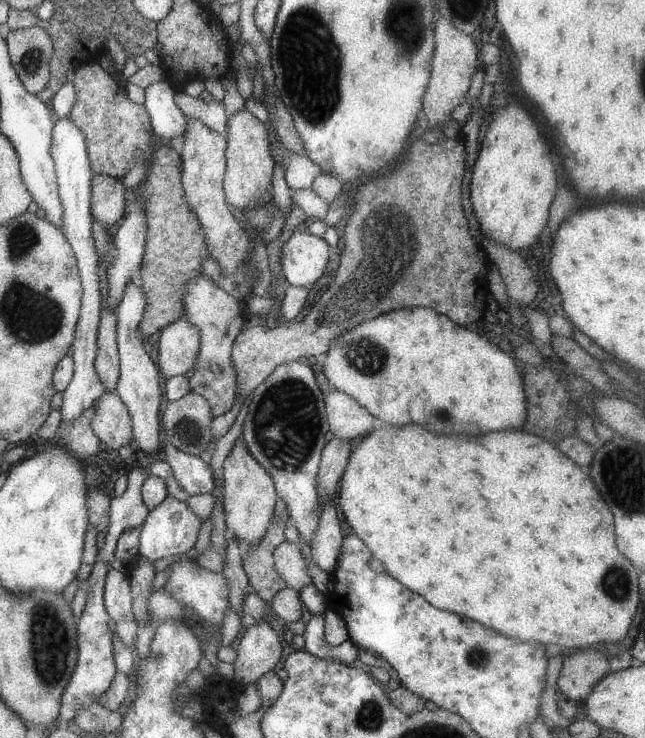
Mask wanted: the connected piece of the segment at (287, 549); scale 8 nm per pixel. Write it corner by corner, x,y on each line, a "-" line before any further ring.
283,541
275,547
272,556
273,568
285,582
285,587
299,591
303,586
312,583
305,559
300,554
298,542

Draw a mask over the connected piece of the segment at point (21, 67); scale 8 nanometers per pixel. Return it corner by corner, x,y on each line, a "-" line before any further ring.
25,27
7,33
5,44
11,66
23,88
35,94
49,82
49,61
53,54
51,38
41,27

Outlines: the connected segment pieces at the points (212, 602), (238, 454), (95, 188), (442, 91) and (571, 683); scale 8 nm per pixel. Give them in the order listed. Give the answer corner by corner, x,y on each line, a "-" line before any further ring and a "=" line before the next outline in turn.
181,556
179,561
175,561
169,566
169,574
163,590
173,600
177,600
183,608
186,607
197,612
207,624
221,628
225,612
229,610
227,600
229,590
227,590
227,580
223,578
223,574
209,572
209,570
201,568
195,560
=
241,439
235,440
225,456
223,468
224,521
231,536
236,537
243,547
257,546
263,538
269,521
273,518
273,505
277,498
272,478
253,458
=
104,174
91,178
91,216
101,226
119,222
129,208
131,192
123,188
120,179
=
438,17
433,23
433,56
431,57
431,72
429,82
425,86
425,94
421,98
421,112
427,117
428,124
443,125
451,116
453,109
464,102
471,75
479,63
475,44
469,35
459,32
443,17
=
591,648
571,650
565,654
556,688
581,705
593,685
608,672
609,662
601,652

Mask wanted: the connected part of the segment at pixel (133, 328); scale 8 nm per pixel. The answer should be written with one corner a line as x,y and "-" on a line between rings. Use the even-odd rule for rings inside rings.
129,280
127,286
123,290
123,296
121,300
117,303
115,309
115,316
117,316
116,324
116,342
119,358
119,378
115,382
114,393
120,398
121,402
127,408
129,412
129,420
131,420
131,438
133,438
134,444
137,446
135,451
142,451
144,454
153,455
159,446
159,416
160,413
160,400
161,391
159,389
159,376
160,373
155,369
155,364
151,361
149,356
143,350
144,341
140,336
139,330
139,320
143,318
143,309
145,308
145,294
141,290
141,286
136,286

